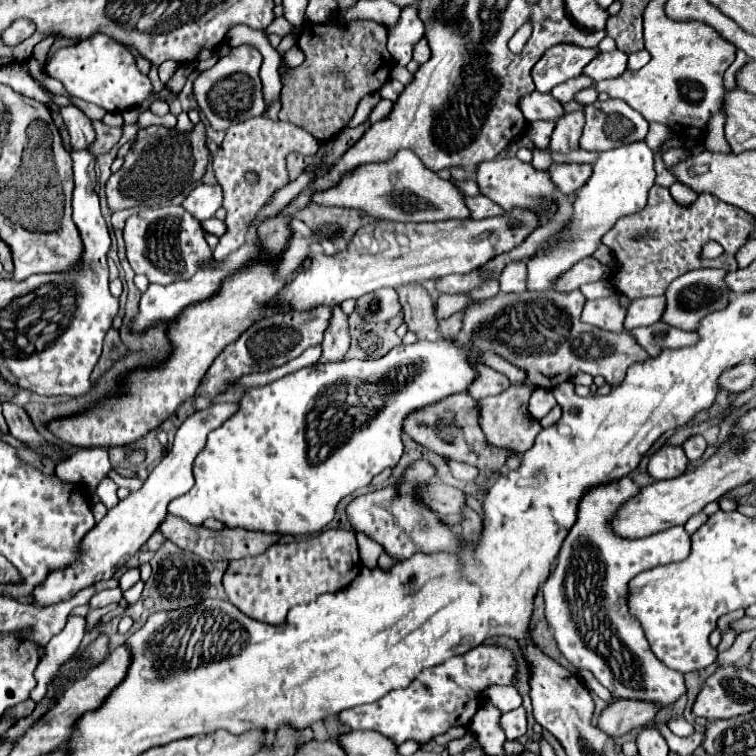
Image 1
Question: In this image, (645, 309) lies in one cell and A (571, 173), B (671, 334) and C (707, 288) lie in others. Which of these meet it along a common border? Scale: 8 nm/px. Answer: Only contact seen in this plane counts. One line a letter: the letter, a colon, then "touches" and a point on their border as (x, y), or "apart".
A: apart
B: touches (646, 325)
C: touches (664, 306)

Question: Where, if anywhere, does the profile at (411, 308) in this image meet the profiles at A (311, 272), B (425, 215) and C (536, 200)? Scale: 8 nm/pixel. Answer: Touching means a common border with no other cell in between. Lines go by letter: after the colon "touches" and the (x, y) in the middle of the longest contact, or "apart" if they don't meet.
A: touches (408, 283)
B: apart
C: apart

